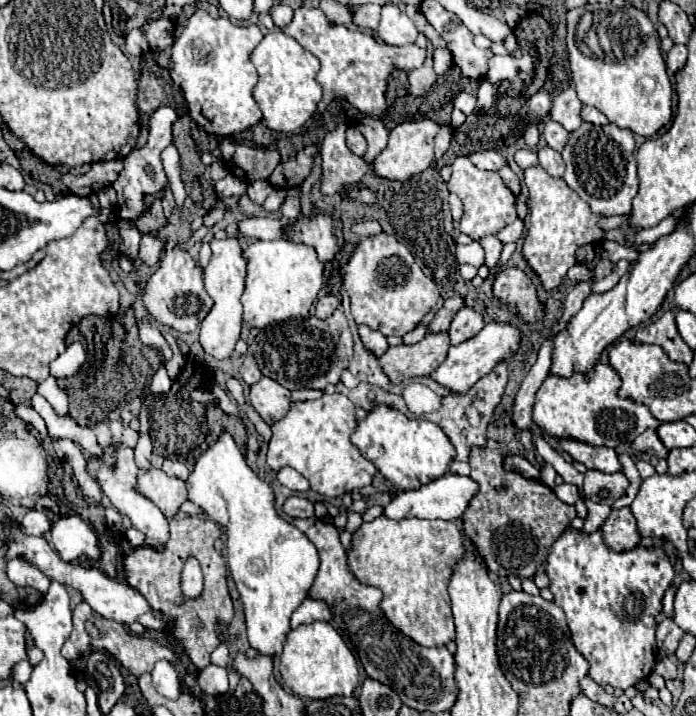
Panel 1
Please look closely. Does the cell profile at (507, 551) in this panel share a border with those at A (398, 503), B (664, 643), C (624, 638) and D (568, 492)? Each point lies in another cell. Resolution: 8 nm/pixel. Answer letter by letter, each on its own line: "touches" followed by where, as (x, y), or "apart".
A: touches (472, 497)
B: apart
C: touches (553, 542)
D: touches (561, 499)

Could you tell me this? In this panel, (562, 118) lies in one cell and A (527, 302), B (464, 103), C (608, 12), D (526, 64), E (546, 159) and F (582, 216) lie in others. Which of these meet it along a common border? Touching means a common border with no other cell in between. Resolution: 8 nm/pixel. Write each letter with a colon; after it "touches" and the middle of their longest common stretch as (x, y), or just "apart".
A: apart
B: apart
C: touches (576, 93)
D: apart
E: apart
F: apart

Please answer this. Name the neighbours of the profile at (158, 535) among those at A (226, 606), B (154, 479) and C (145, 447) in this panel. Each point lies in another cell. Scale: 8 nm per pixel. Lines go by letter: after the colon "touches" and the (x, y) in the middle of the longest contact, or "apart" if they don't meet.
A: touches (164, 543)
B: touches (149, 498)
C: touches (135, 460)

